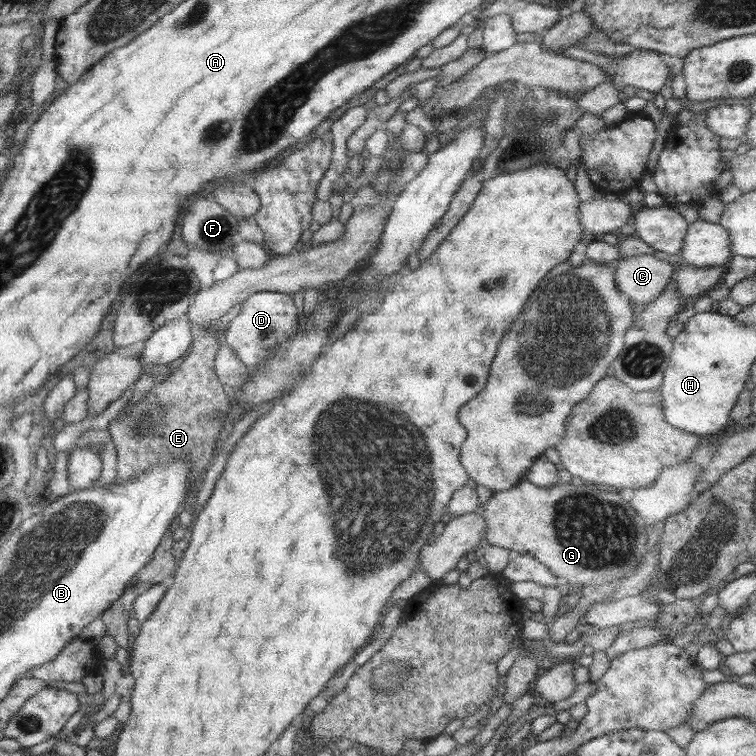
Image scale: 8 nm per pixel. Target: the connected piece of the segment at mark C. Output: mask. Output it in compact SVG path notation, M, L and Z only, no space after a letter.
M651 254L618 259L615 280L618 290L633 303L648 304L668 286L673 266Z

